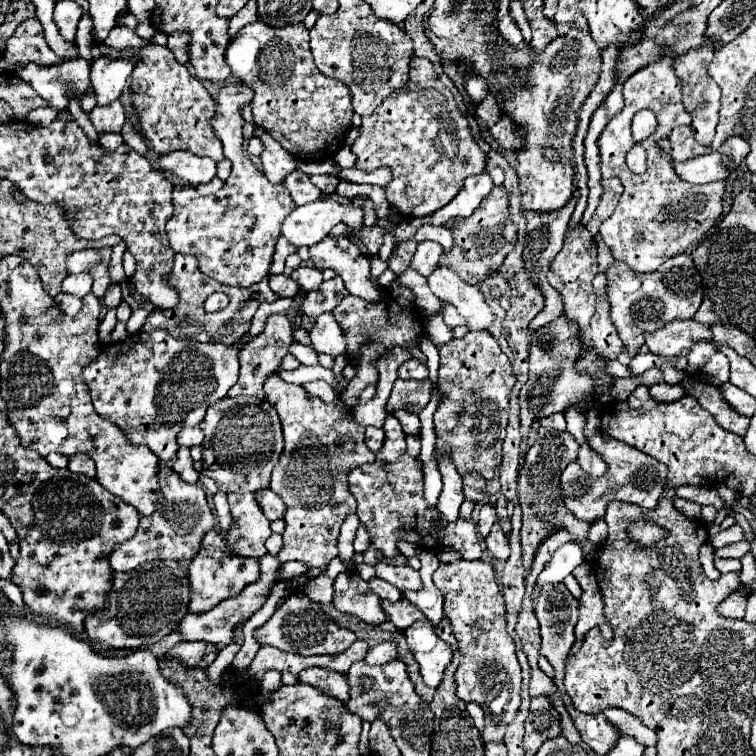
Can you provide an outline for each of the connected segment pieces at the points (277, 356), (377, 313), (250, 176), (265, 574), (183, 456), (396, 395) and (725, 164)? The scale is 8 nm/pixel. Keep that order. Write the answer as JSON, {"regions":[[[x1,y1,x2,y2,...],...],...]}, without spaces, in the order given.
{"regions":[[[272,314,268,320,266,320,266,326,262,330,262,334,258,334,256,338,252,338,242,350,240,350,240,378,238,382,228,390,228,396,234,398,234,396,254,396,258,400,264,398,264,390,262,390,262,384,266,380,268,374,276,372,282,364,282,358,288,354,288,348,290,344,294,342,292,338,292,328,290,328,290,320,286,318,286,314]],[[376,254,370,258,370,274,372,274,372,282,374,286,380,288,380,300,378,302,366,302,358,296,348,294,346,298,342,298,342,302,332,310,334,320,340,324,344,338,346,338,346,358,348,362,356,368,356,376,354,380,348,384,348,390,342,394,342,400,352,408,358,394,366,388,366,386,376,386,378,384,378,368,376,362,378,358,382,358,382,354,388,354,388,350,392,350,394,346,402,346,410,352,410,358,418,360,418,362,426,362,422,350,420,350,420,340,426,336,426,322,428,318,420,314,420,310,416,306,408,308,402,306,392,292,388,294,386,288,382,288,378,284,378,276,386,270,386,262]],[[228,84,218,96,212,126,224,144,224,156,232,162,232,172,224,186,208,196,200,196,194,186,174,186,174,214,166,224,170,248,198,258,200,270,226,286,248,288,268,276,272,252,280,236,282,220,294,210,294,200,284,186,274,186,248,160,242,150,242,124,238,110,252,100,252,90,244,84]],[[266,554,258,562,260,562,260,578,254,584,246,586,240,594,230,596,228,600,222,600,218,606,214,606,206,614,186,614,186,618,182,618,182,622,178,626,180,638,186,640,186,642,200,642,202,640,202,642,210,642,210,644,220,644,220,642,222,644,230,644,234,640,234,634,232,634,234,626,238,622,242,622,242,620,248,620,266,602,268,590,276,582,276,570,280,568,278,558,272,556,272,554]],[[182,446,182,448,178,450,178,456,176,456,176,462,174,462,172,470,174,470,184,482,196,484,196,482,198,482,198,472,194,470,192,464,194,464,194,460,192,460,192,456,190,456,190,450,188,450,186,446]],[[396,380,386,402,388,412,406,410,420,414,420,410,430,402,430,382,428,380]],[[730,136,716,152,696,156,688,162,674,162,672,166,682,180,688,180,692,184,704,184,726,178,734,166,740,166,748,152,750,146,742,136]]]}

